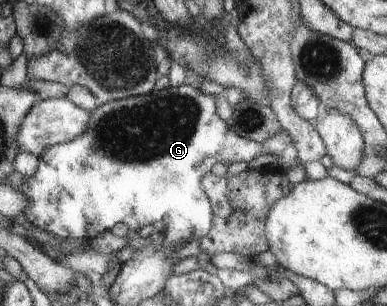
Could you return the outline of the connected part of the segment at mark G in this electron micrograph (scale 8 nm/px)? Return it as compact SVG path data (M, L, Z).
M181 85L180 87L168 87L161 91L155 91L148 95L134 96L125 100L111 101L99 107L99 110L92 115L90 125L87 132L81 135L81 138L65 144L56 144L50 146L42 152L39 157L39 167L31 177L24 177L23 184L20 189L25 196L28 197L29 206L26 208L25 217L31 225L52 234L53 236L67 239L79 238L86 241L91 241L99 235L110 232L115 225L119 223L125 224L127 227L138 231L147 225L159 225L159 223L169 223L169 221L177 221L177 223L189 223L193 225L191 239L188 242L202 238L204 239L213 228L214 220L216 219L213 205L211 204L208 194L203 188L204 178L211 174L215 163L231 164L234 162L251 162L254 158L260 157L262 154L281 154L289 145L294 146L291 135L284 129L283 133L279 133L276 137L265 142L255 142L254 140L246 140L243 136L238 135L228 121L221 119L219 115L219 103L215 96L205 95L200 89L190 87L189 85Z

